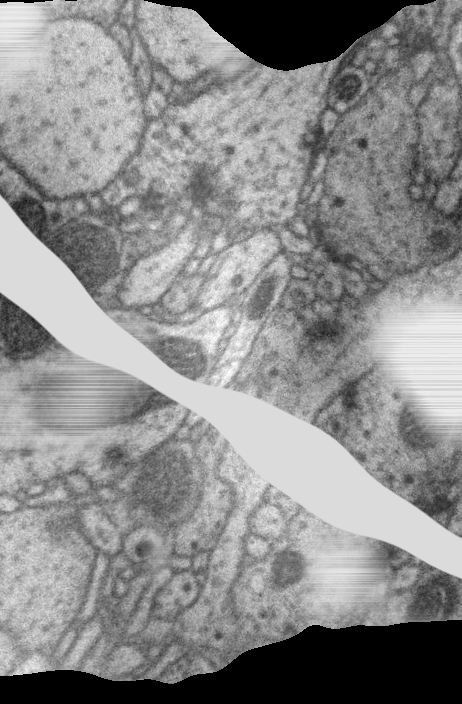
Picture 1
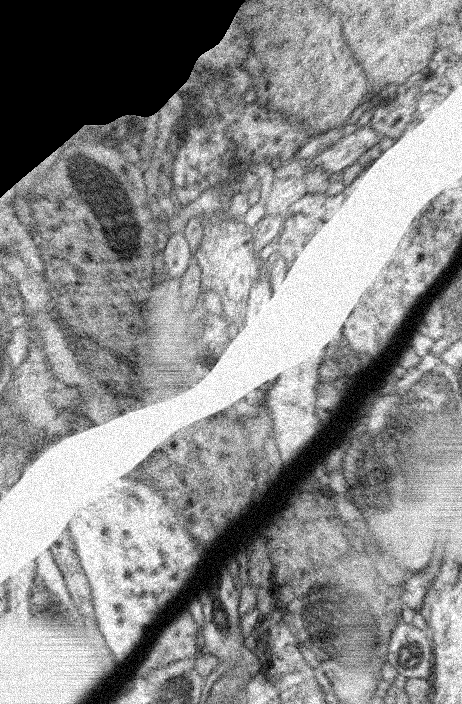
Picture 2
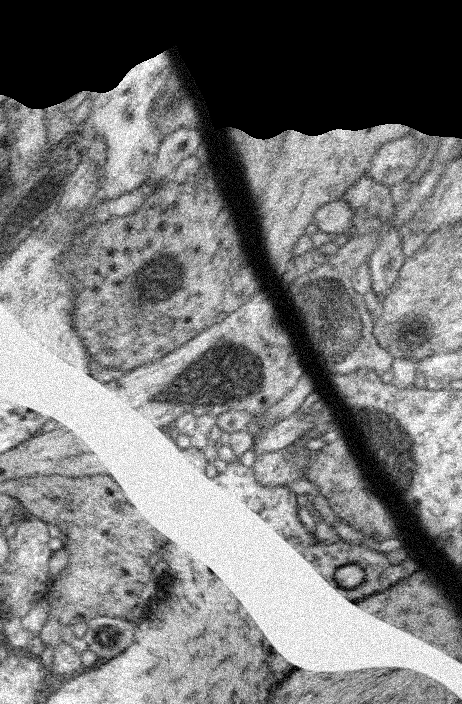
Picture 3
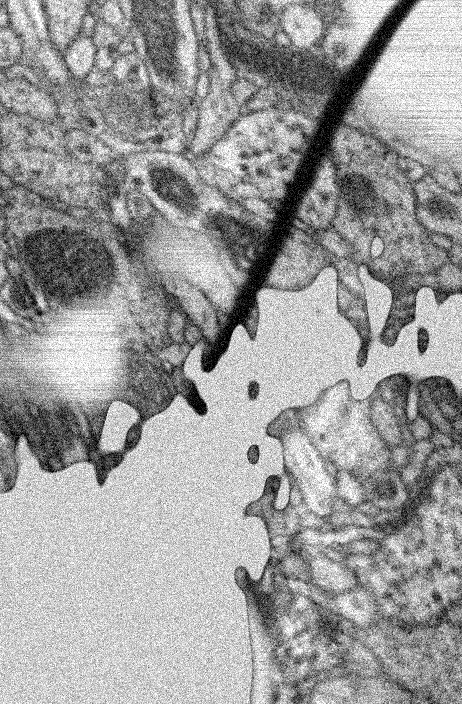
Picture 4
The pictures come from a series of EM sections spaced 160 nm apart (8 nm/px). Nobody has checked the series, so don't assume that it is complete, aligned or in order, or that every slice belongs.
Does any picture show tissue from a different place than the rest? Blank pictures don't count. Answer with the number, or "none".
none

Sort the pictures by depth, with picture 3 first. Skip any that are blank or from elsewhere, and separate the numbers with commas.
3, 1, 2, 4

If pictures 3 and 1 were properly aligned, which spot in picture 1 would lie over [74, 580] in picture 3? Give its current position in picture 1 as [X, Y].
[388, 138]

